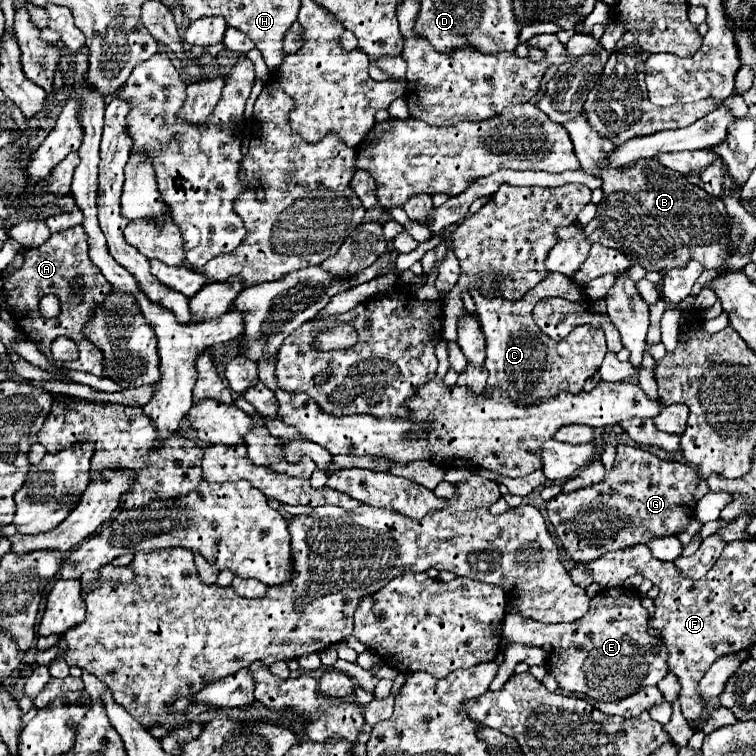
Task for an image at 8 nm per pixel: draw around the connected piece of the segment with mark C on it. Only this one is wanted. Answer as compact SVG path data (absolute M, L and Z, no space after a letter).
M494 283L496 295L486 297L478 287L470 287L470 295L476 303L476 313L486 335L486 361L488 385L486 393L492 393L494 387L500 387L512 395L512 401L520 405L532 405L534 401L544 401L556 393L580 393L584 381L592 377L606 355L604 333L592 325L578 325L566 339L552 341L544 335L532 319L530 309L522 309L514 301L500 297L500 287Z

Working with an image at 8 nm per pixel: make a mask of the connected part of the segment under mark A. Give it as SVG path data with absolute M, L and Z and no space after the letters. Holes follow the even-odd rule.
M76 225L72 229L54 233L42 247L28 249L22 269L12 273L12 277L4 277L2 291L8 295L6 303L12 307L12 317L14 321L18 321L18 327L28 335L28 339L36 339L36 337L42 339L38 349L50 359L52 365L86 371L102 377L104 357L100 357L100 351L90 341L84 341L84 321L88 321L88 315L92 317L92 309L96 309L96 305L100 305L100 301L108 297L112 285L108 285L108 281L104 279L102 285L98 285L94 275L102 275L102 273L96 269L96 265L92 265L88 257L88 235L84 233L82 225ZM50 293L60 299L60 315L54 319L44 319L38 311L38 305L40 299ZM58 337L68 337L78 345L80 355L76 361L54 361L50 345Z

